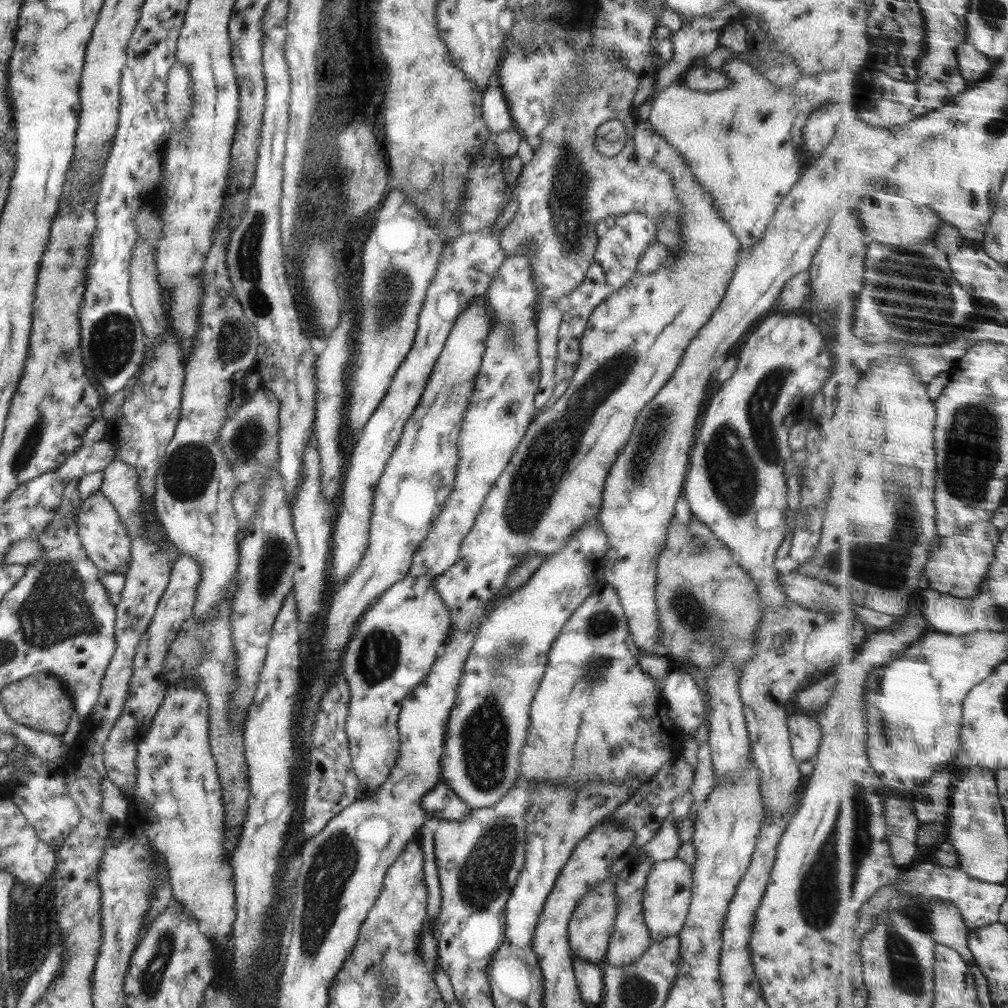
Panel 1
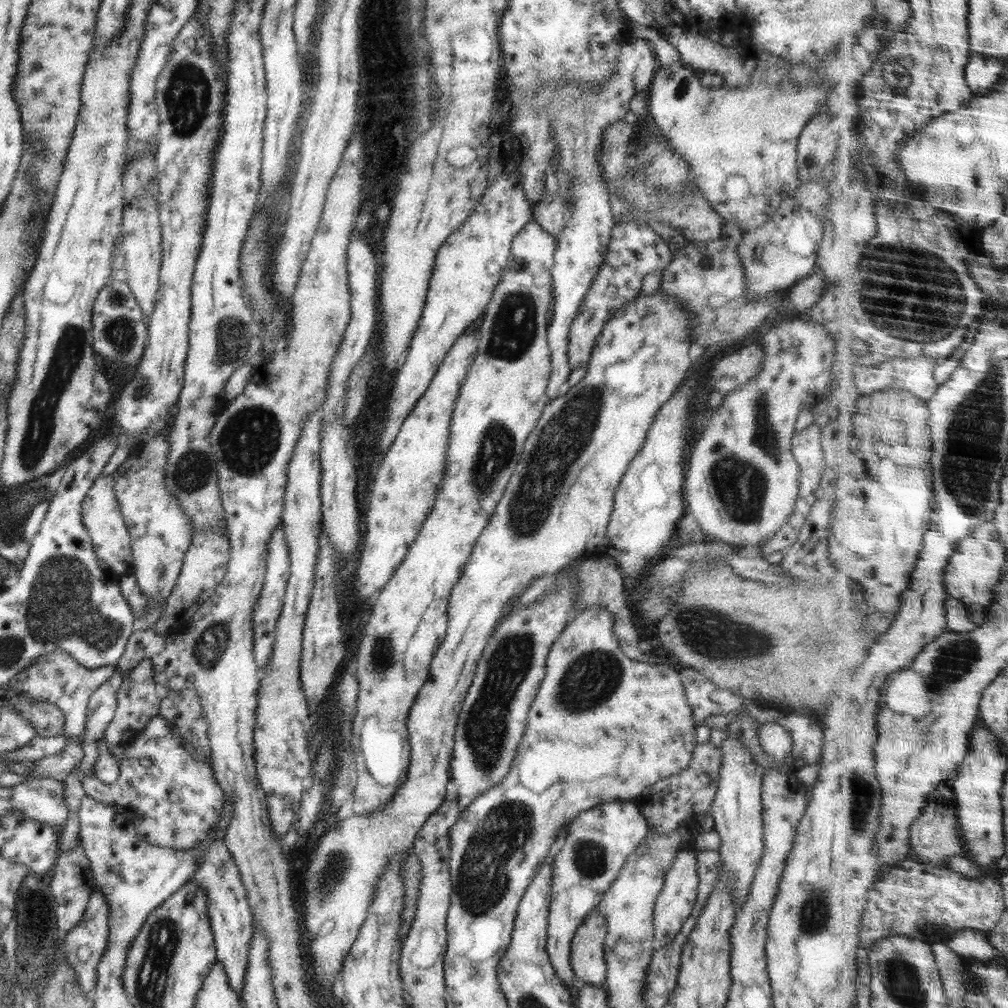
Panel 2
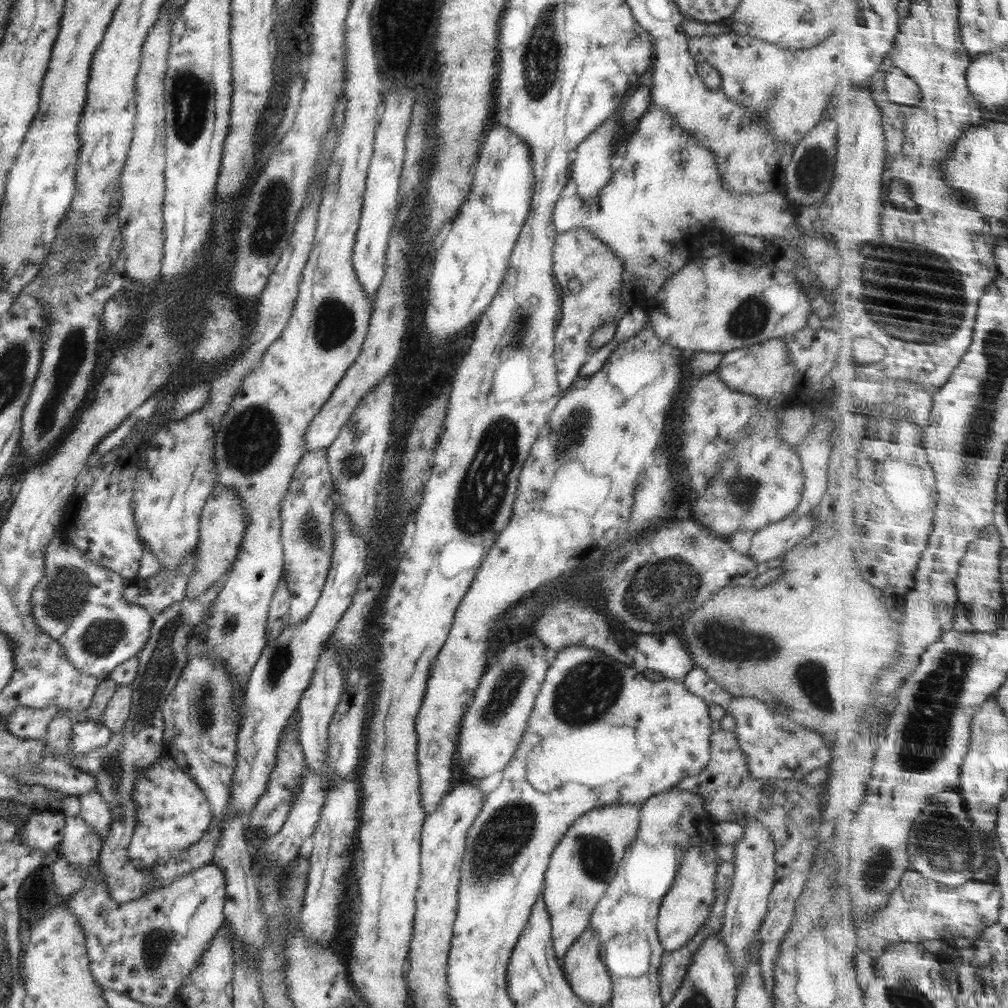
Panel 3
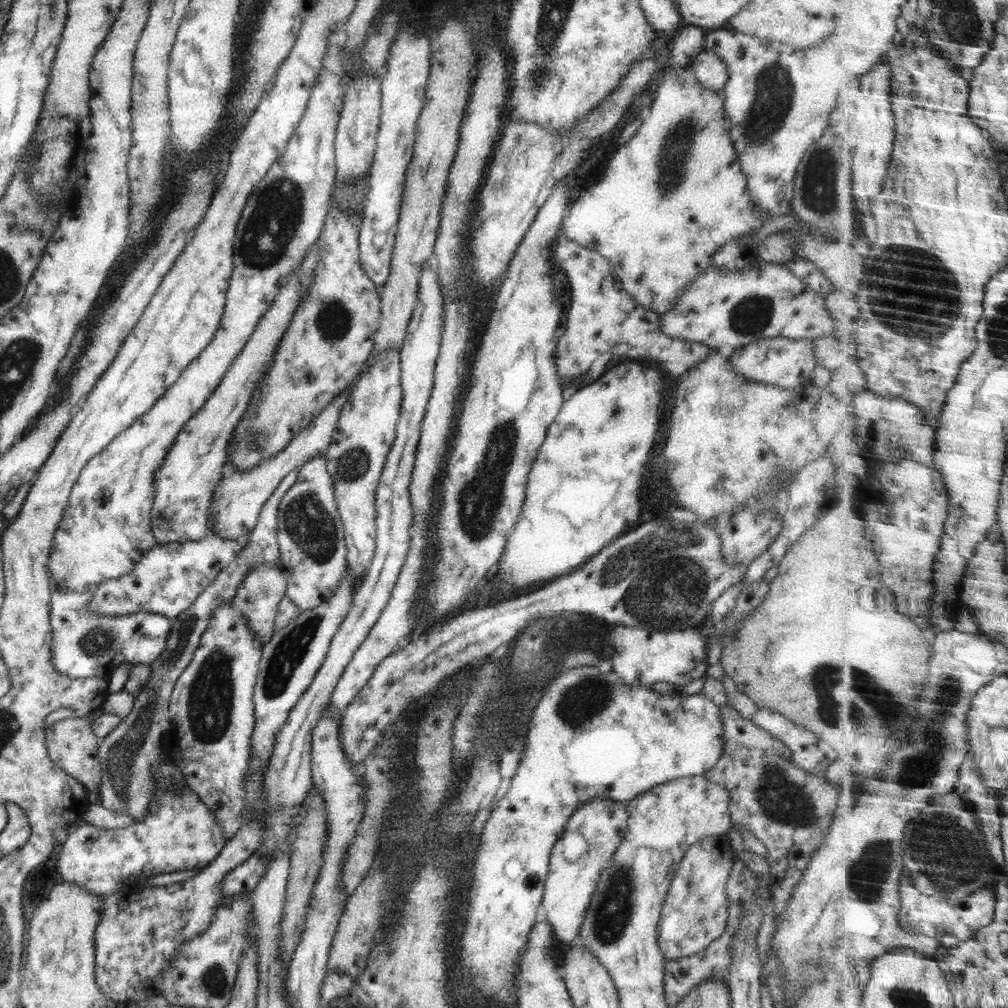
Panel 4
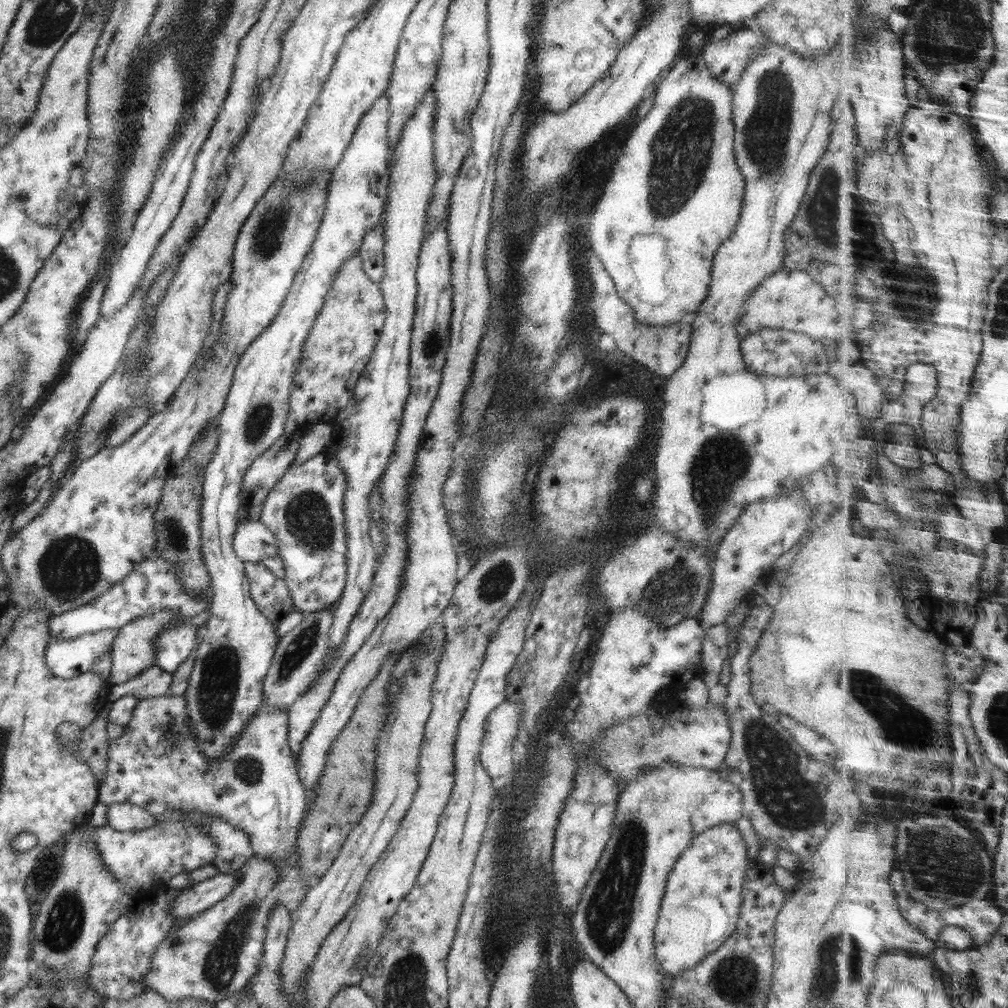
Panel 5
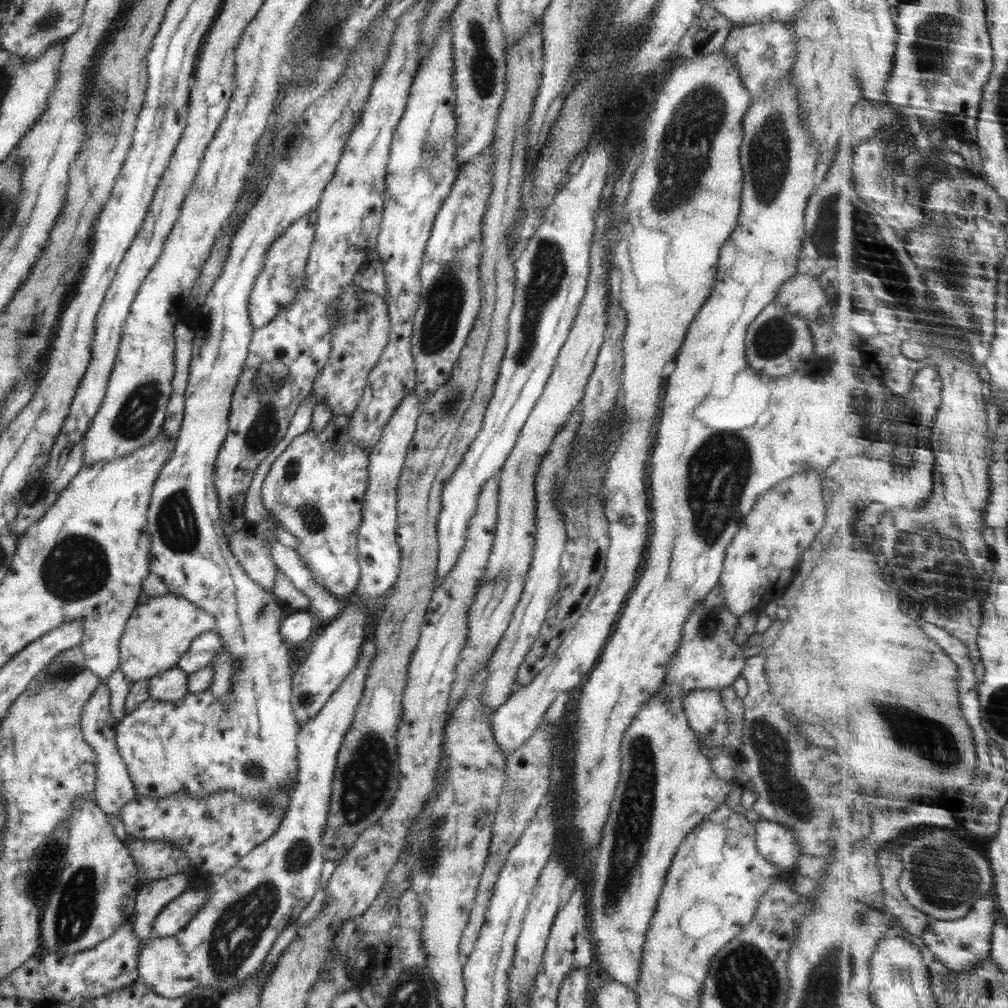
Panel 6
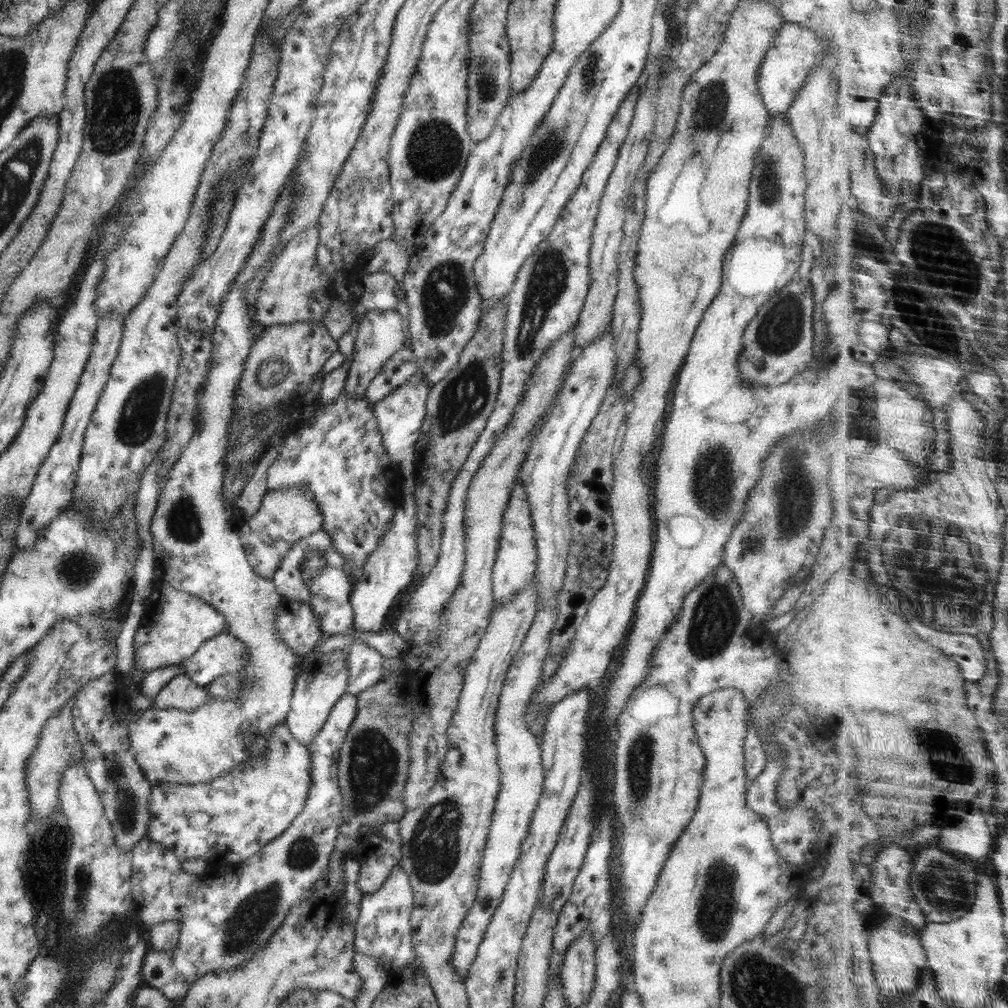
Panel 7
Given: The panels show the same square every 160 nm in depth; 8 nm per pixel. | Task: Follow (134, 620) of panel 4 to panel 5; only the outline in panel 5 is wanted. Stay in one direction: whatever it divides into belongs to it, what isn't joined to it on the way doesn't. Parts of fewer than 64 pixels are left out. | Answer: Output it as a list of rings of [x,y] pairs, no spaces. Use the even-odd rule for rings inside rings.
[[[178,623],[177,627],[170,627],[162,631],[155,640],[155,657],[153,666],[159,666],[166,672],[173,673],[187,658],[192,655],[193,659],[199,645],[200,631],[192,623],[182,626]],[[106,629],[69,639],[52,639],[45,652],[46,666],[54,676],[74,678],[91,670],[95,660],[113,647],[119,629]]]

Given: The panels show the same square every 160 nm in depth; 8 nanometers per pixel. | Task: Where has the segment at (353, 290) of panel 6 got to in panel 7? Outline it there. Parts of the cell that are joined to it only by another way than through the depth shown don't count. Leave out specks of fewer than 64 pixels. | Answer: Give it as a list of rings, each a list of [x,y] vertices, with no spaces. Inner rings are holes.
[[[378,311],[376,315],[369,315],[360,321],[358,328],[358,336],[354,344],[352,364],[350,364],[350,372],[346,378],[343,390],[357,398],[359,394],[365,394],[370,381],[372,381],[381,370],[382,366],[397,350],[404,346],[406,336],[404,334],[404,326],[402,326],[403,318],[398,311]]]

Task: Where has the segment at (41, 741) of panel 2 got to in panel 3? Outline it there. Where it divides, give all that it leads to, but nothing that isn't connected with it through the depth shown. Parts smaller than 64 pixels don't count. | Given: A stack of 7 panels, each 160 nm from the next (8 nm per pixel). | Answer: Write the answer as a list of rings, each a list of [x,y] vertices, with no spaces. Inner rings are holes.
[[[100,722],[74,723],[72,727],[71,752],[76,755],[88,753],[95,748],[106,746],[112,738],[113,732]]]

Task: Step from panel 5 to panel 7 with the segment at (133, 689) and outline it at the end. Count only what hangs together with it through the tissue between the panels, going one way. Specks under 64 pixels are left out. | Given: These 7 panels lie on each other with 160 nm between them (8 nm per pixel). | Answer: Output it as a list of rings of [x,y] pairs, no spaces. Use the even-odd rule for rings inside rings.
[[[174,678],[154,697],[153,706],[162,710],[176,709],[194,712],[202,704],[214,699],[207,689],[190,678]]]

